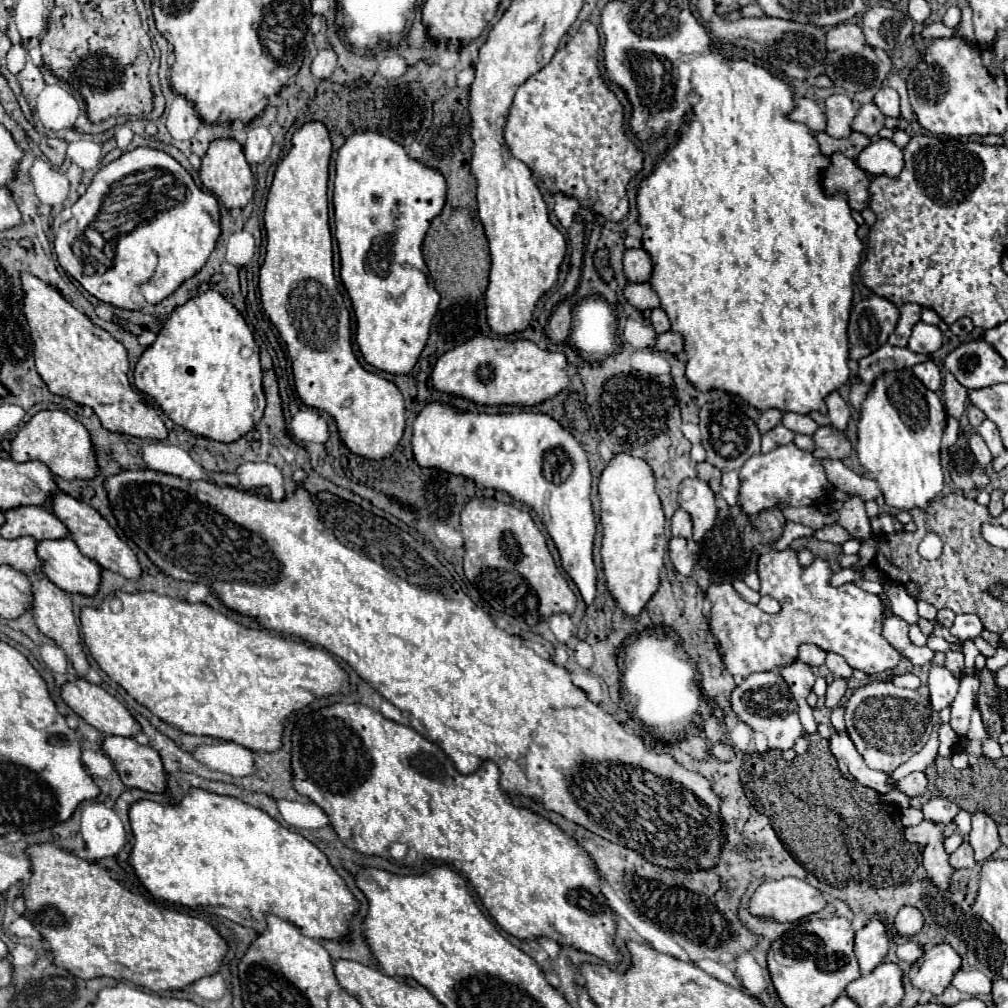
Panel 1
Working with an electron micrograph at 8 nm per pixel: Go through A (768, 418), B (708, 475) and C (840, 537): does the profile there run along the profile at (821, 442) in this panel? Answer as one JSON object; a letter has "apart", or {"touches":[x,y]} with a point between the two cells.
{"A":"apart","B":"apart","C":"apart"}

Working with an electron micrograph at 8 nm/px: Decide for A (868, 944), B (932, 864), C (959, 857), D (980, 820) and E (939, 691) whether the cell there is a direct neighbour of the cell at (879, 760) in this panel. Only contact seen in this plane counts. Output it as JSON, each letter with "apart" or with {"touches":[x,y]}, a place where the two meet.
{"A":"apart","B":"apart","C":"apart","D":"apart","E":{"touches":[928,699]}}

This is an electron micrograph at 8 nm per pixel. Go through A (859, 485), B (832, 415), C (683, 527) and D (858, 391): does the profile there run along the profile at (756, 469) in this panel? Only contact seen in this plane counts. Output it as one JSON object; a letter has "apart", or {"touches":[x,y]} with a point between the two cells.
{"A":{"touches":[825,473]},"B":"apart","C":"apart","D":"apart"}

